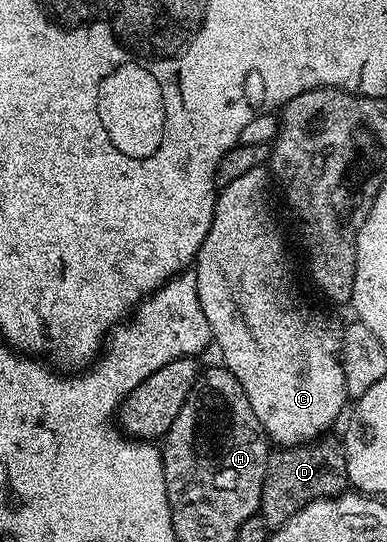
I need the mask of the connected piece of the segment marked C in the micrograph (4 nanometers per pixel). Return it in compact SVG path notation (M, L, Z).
M256 166L239 180L220 187L211 228L195 259L195 273L199 304L207 324L211 324L213 342L221 349L220 361L243 384L243 392L247 392L247 400L251 400L251 408L255 408L255 416L259 416L270 443L284 448L303 446L328 435L337 417L346 413L350 397L341 363L342 331L327 315L312 310L297 295L285 259L285 242L269 207L269 182L271 186L270 171Z

